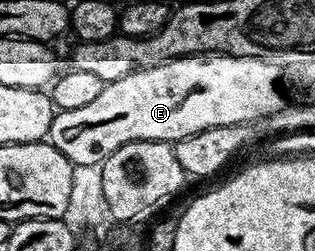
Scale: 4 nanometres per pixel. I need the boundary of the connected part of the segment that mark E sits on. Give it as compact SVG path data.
M197 54L179 56L174 60L164 60L149 68L126 74L118 82L105 84L102 94L78 110L57 111L47 134L47 139L74 166L93 164L99 166L118 146L135 140L162 140L175 142L185 140L190 134L210 130L218 126L235 124L256 124L261 118L279 112L286 101L280 97L280 88L276 79L281 69L268 60L259 60L253 56L226 56L223 54Z

